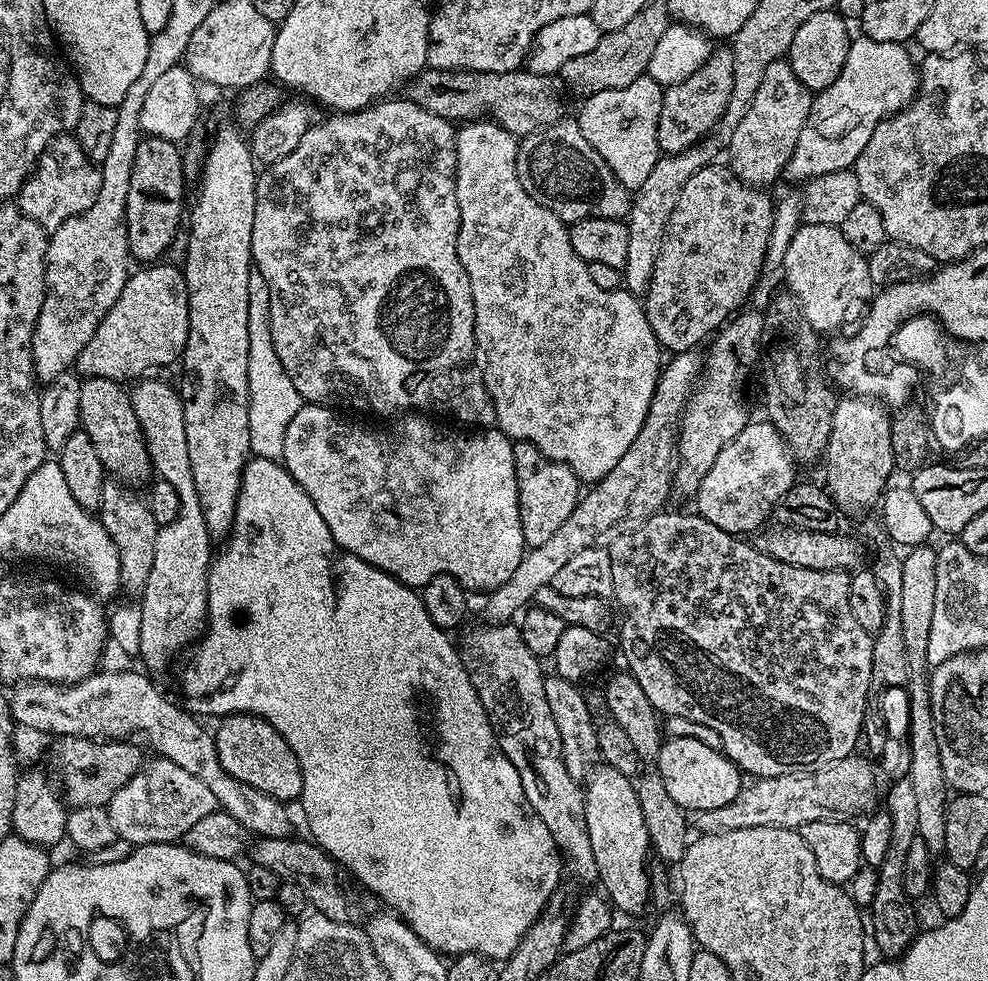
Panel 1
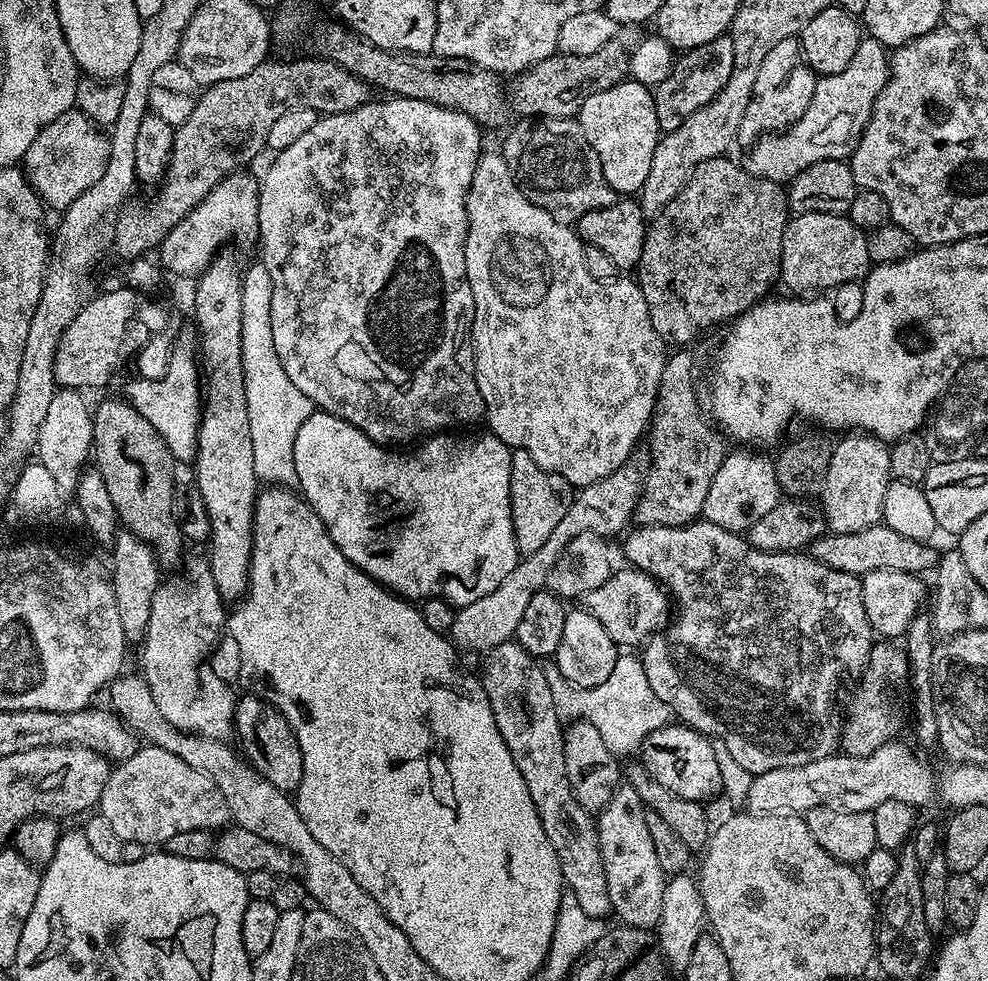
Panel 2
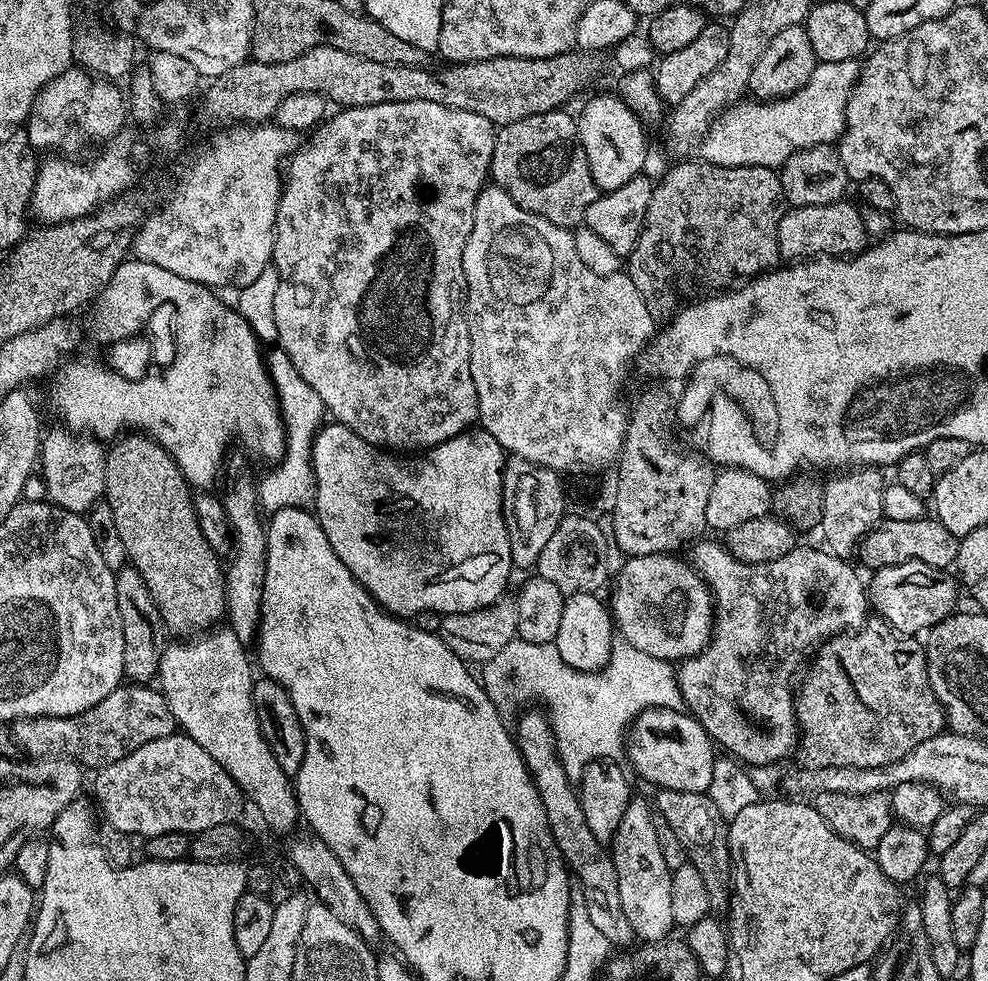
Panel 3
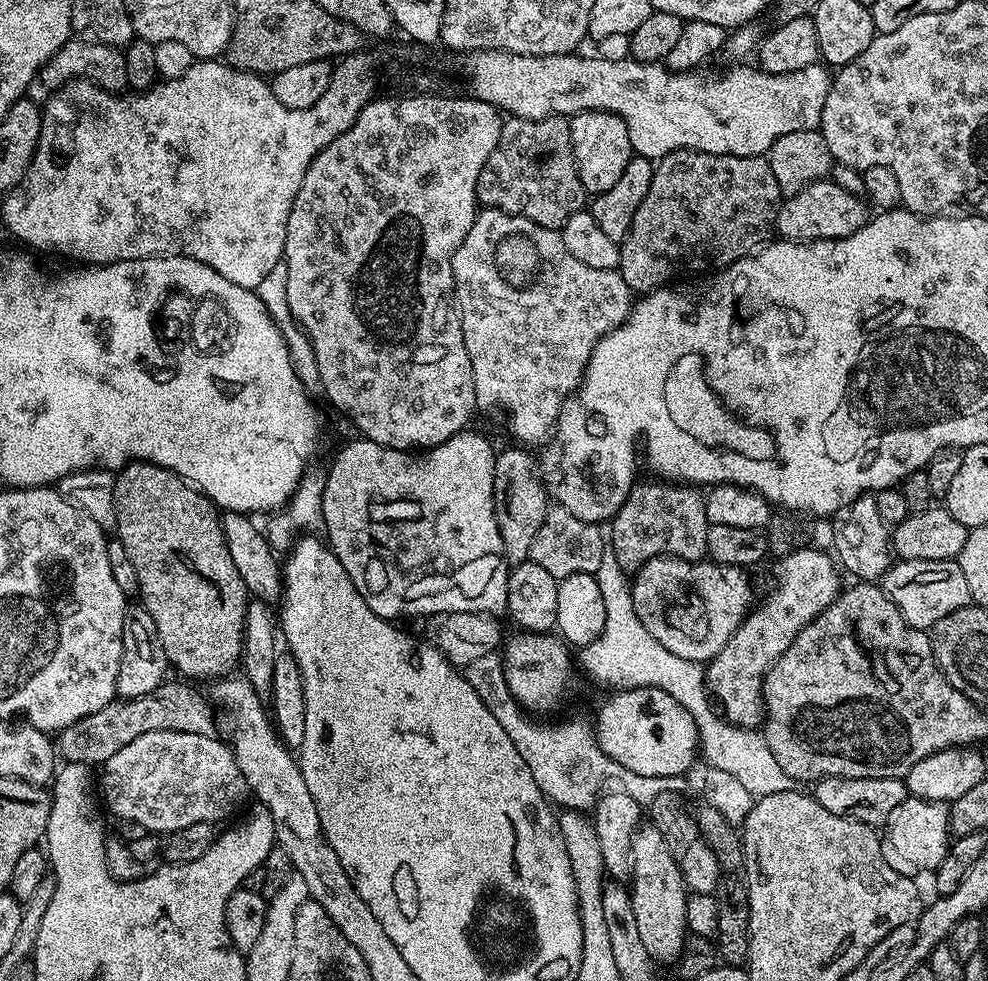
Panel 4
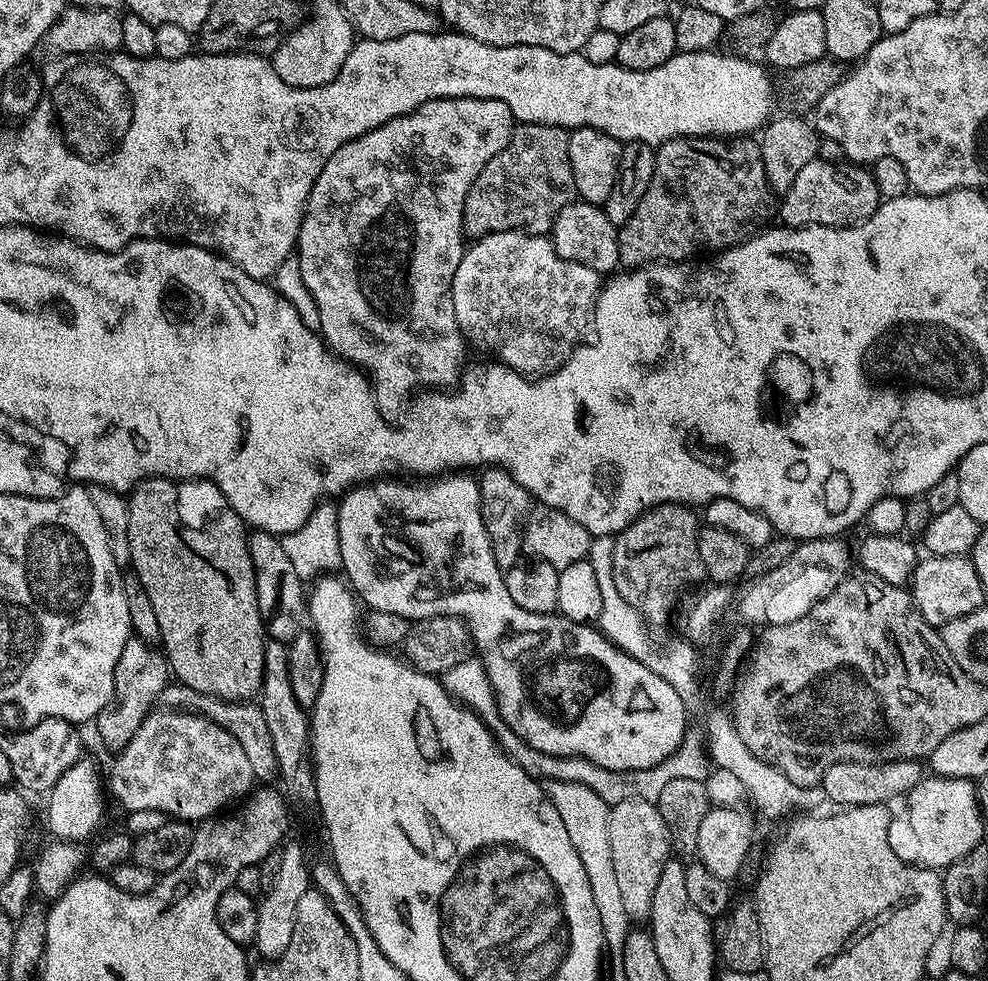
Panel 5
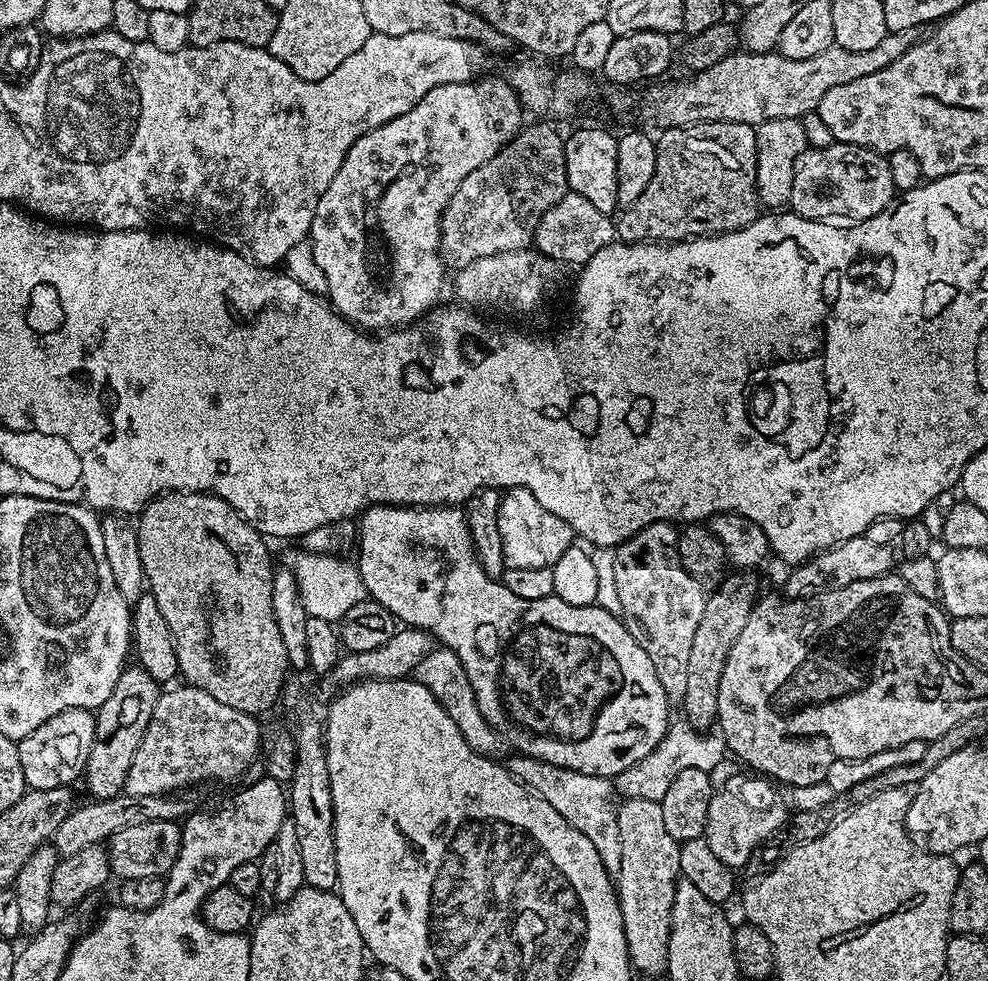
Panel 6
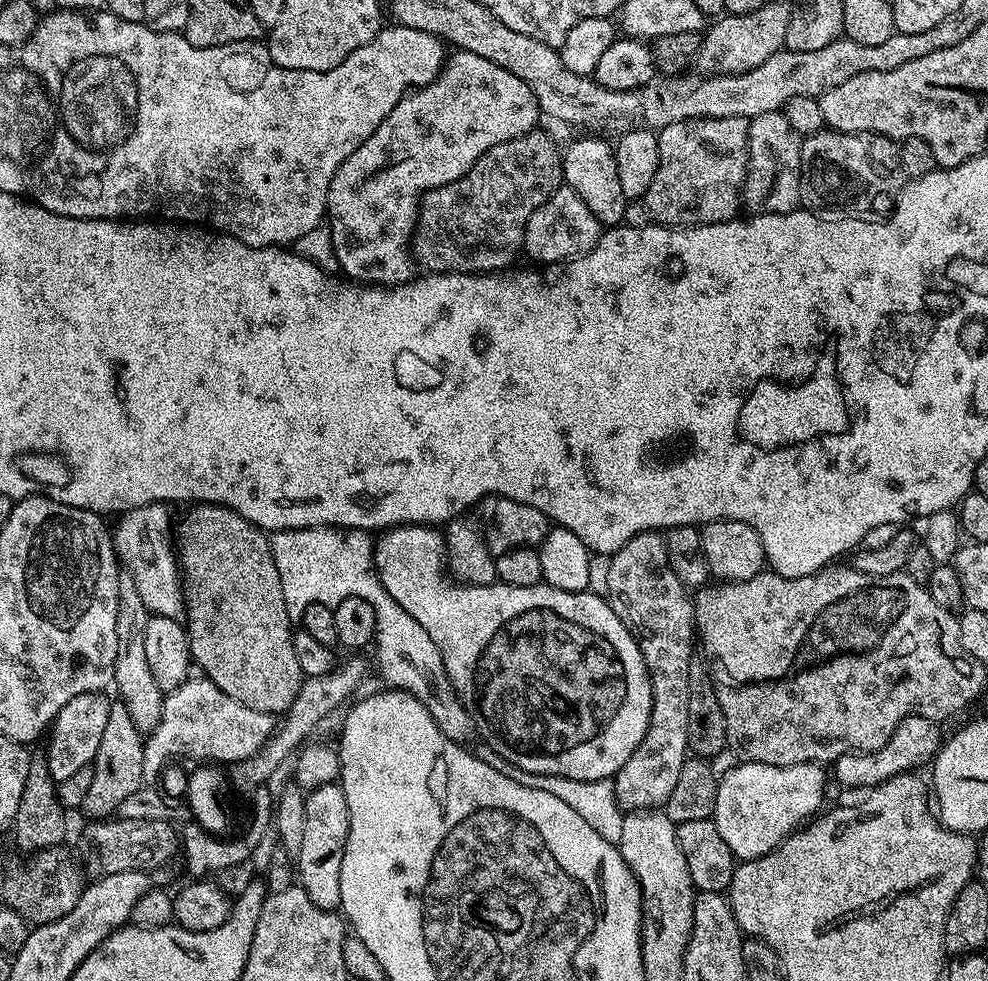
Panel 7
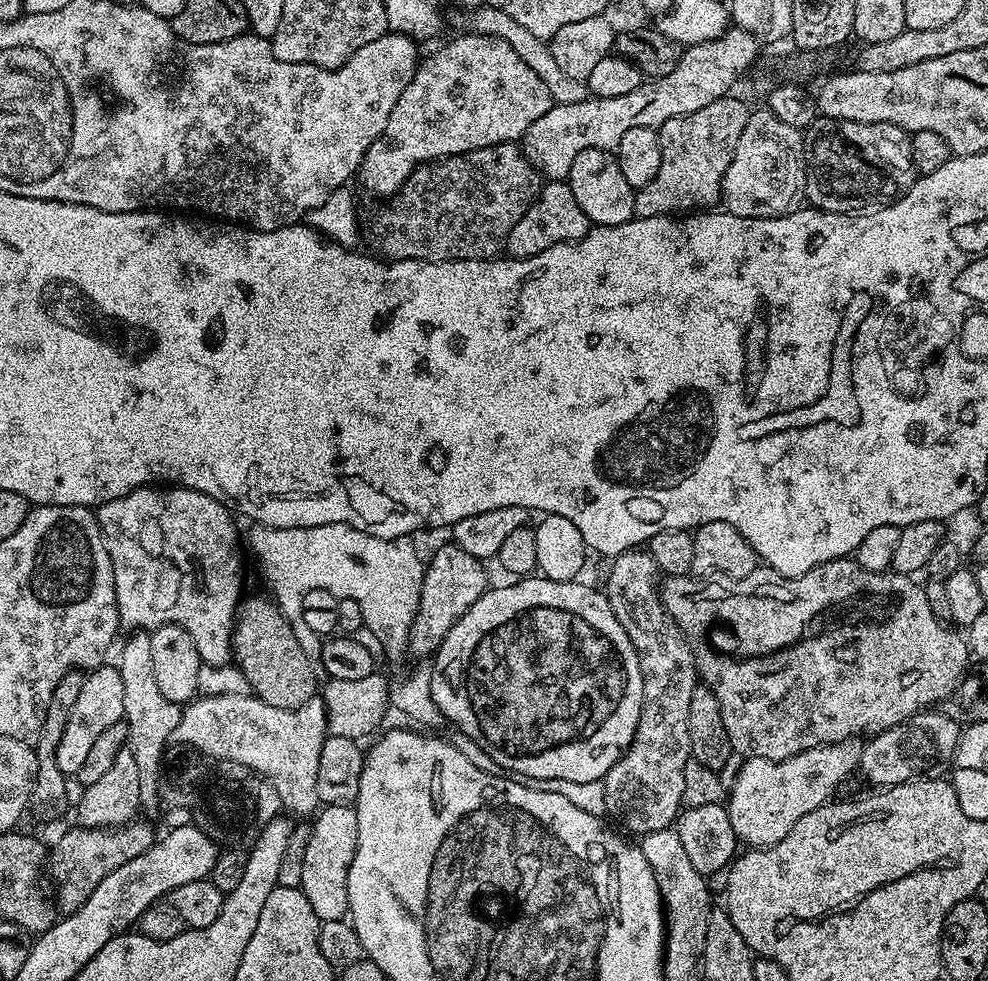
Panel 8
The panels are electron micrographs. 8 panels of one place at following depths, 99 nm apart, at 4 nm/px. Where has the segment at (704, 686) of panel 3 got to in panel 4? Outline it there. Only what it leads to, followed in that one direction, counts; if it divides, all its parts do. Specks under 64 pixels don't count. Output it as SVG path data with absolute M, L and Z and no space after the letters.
M809 546L779 557L772 572L772 589L765 594L764 601L749 611L738 630L734 630L730 642L718 650L713 660L707 661L708 691L724 719L737 728L756 730L763 725L764 679L772 663L794 642L796 635L840 595L842 572L837 561L829 553L828 556L816 546Z

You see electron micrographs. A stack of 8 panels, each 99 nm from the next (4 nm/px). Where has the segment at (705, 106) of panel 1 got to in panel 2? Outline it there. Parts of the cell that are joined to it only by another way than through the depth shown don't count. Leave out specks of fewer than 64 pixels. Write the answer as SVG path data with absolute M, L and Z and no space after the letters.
M728 34L714 38L712 42L705 42L702 46L694 46L683 54L677 55L668 77L654 88L658 126L661 133L678 130L678 126L682 126L682 122L686 122L686 118L690 118L690 114L694 114L694 110L698 110L712 101L720 93L722 86L726 86L726 82L730 80L730 70L733 68L734 42L731 35Z

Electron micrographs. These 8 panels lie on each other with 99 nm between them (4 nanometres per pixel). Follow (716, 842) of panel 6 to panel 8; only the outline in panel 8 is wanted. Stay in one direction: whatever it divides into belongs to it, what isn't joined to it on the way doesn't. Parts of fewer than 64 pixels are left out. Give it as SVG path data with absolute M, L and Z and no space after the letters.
M853 738L802 750L794 754L794 758L785 760L747 757L726 796L730 826L734 826L737 841L741 845L748 844L744 846L749 849L769 848L782 842L810 810L818 810L833 799L832 791L851 772L857 771L863 749L864 744Z

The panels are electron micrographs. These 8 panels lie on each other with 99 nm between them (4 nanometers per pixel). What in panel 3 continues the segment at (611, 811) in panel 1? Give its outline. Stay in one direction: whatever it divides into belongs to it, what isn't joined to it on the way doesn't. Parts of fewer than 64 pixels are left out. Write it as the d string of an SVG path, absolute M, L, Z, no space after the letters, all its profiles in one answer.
M633 798L626 806L626 814L622 814L622 822L618 822L618 830L610 841L610 851L614 870L618 870L618 894L622 897L622 906L626 910L626 918L630 921L630 930L634 930L636 940L640 942L663 940L674 928L674 909L670 896L672 869L666 866L666 858L662 858L662 846L658 846L658 833L654 830L652 817L654 808L640 798Z

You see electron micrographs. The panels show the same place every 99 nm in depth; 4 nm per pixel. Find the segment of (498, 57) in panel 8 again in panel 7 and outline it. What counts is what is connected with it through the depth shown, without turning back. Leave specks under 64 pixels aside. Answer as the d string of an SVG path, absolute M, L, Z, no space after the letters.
M459 50L453 51L445 59L444 69L436 75L434 82L430 82L424 88L409 91L407 96L403 96L398 102L398 106L394 106L394 110L390 110L390 114L386 114L382 126L378 126L378 130L374 130L374 134L370 134L370 138L366 138L366 142L362 142L362 146L358 146L358 150L354 150L354 154L350 154L350 158L346 158L346 162L342 162L342 166L338 166L338 174L334 174L334 182L328 191L326 224L332 233L332 245L339 271L347 279L365 286L405 284L406 281L413 279L414 257L410 245L412 233L416 231L416 215L420 213L421 196L432 188L446 186L450 182L462 178L462 174L469 172L474 166L474 162L478 162L478 158L482 154L486 154L486 150L507 140L525 136L526 133L533 131L539 125L536 124L539 120L542 120L542 113L538 106L538 98L534 94L534 90L530 90L530 86L526 86L526 82L522 82L522 78L518 78L518 74L498 66L498 62L490 62L490 58L482 58L478 54Z

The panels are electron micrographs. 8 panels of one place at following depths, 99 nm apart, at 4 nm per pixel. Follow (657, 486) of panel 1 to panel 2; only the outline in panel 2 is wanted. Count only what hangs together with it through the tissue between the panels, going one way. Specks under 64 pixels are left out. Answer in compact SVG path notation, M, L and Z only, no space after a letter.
M637 450L621 468L614 470L606 478L579 489L572 497L570 510L562 514L562 522L554 526L544 545L534 550L534 554L517 559L514 570L510 570L510 574L506 574L506 578L502 578L502 582L498 582L498 586L494 586L494 590L490 590L486 598L478 598L478 602L470 602L457 611L450 633L455 647L487 654L494 646L502 646L507 640L513 639L530 598L545 591L554 562L558 562L562 550L566 550L571 540L578 538L578 534L587 532L611 538L615 532L623 533L633 523L636 503L640 501L640 492L644 488L649 463L649 457L643 451Z

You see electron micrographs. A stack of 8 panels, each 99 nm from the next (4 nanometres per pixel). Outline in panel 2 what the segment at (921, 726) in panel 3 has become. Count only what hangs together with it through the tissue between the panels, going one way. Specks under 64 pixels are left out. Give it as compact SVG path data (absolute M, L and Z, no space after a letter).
M892 642L873 643L872 653L868 655L868 663L859 677L860 685L856 688L856 693L852 696L852 709L843 721L840 729L840 748L850 756L865 756L874 750L878 750L882 745L890 740L897 739L900 728L900 704L896 701L896 687L900 683L908 680L908 657L904 655L899 647L896 648Z

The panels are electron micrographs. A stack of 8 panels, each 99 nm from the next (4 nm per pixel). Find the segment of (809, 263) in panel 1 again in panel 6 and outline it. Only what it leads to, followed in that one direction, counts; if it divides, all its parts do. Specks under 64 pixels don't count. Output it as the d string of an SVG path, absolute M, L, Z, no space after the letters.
M832 143L825 149L804 149L794 166L794 190L790 190L788 204L791 211L802 218L825 222L839 218L844 222L855 222L874 218L874 214L888 207L896 195L885 153L853 144Z

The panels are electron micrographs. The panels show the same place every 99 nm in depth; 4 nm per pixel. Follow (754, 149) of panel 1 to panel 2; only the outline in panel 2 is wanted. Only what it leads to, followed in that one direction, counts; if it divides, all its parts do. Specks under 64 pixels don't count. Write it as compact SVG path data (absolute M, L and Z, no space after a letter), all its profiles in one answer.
M795 36L782 38L762 58L762 66L758 66L758 78L754 78L754 90L748 99L746 114L742 114L742 122L736 131L736 144L751 146L761 136L779 134L792 125L806 112L810 98L814 98L817 75L806 62L802 54L802 46Z

